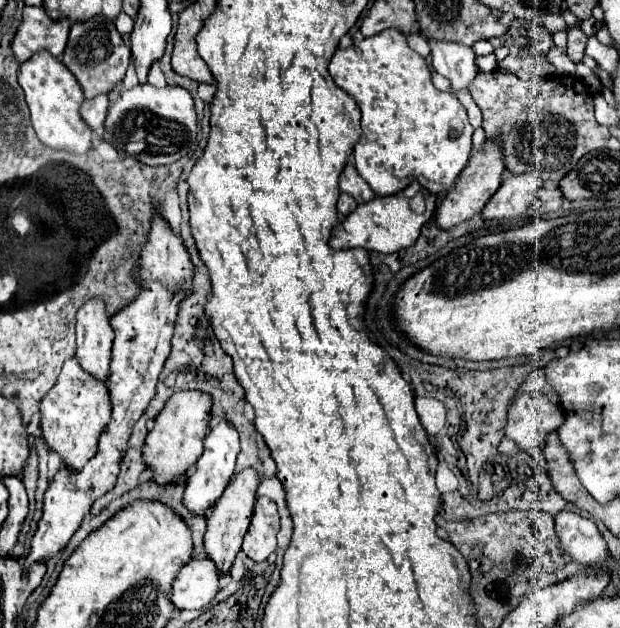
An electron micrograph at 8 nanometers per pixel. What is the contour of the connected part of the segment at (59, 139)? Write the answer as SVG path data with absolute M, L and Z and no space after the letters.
M46 52L34 54L34 58L26 60L20 66L18 82L26 94L26 104L30 108L32 126L42 144L64 150L72 154L86 154L94 148L94 138L98 136L80 116L80 106L84 102L84 92L76 80L76 76L54 56Z

